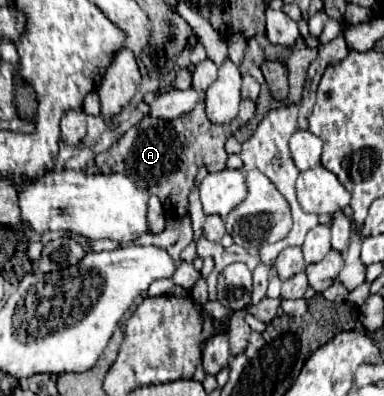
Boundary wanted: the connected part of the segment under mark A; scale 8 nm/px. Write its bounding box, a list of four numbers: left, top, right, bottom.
[96,100,256,216]

